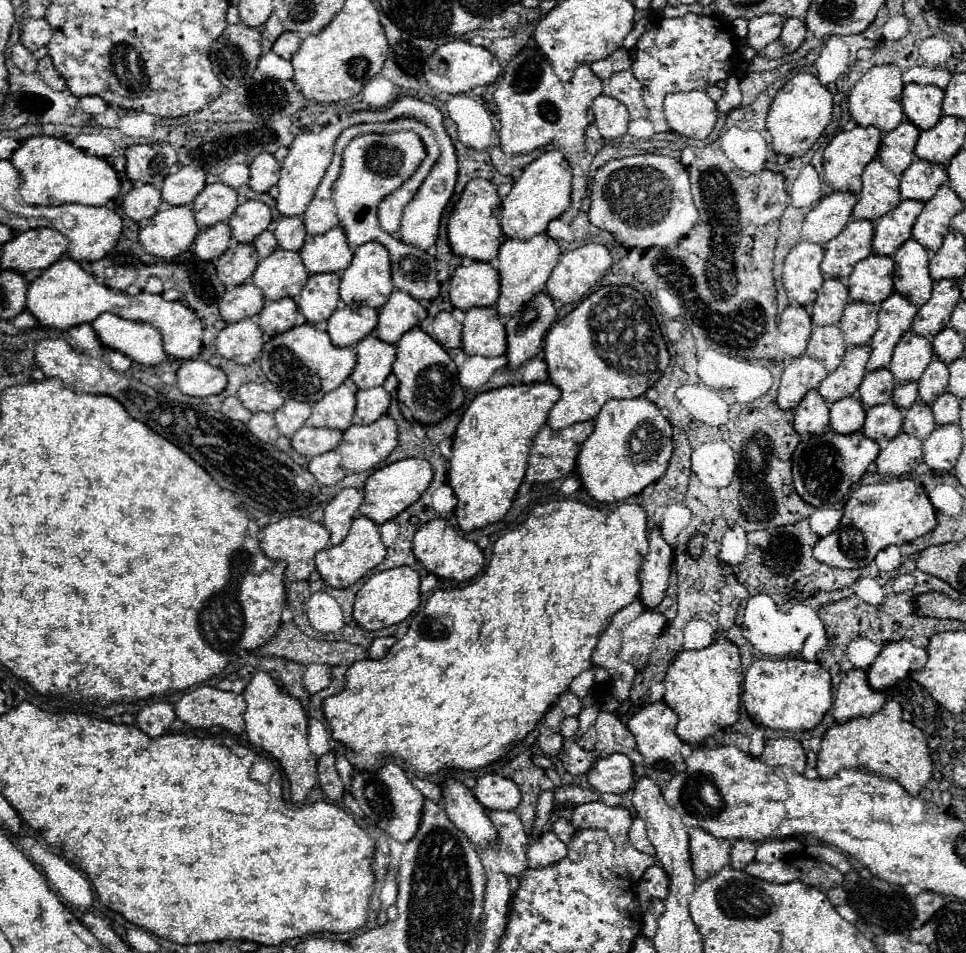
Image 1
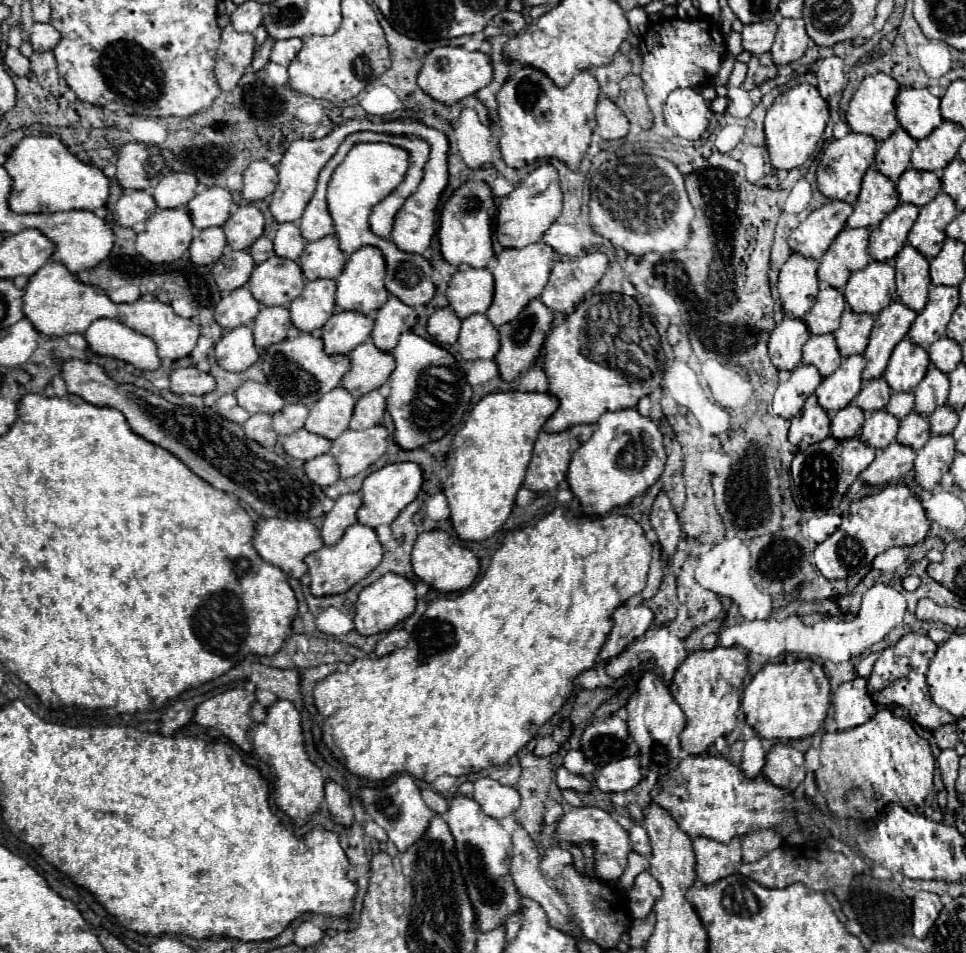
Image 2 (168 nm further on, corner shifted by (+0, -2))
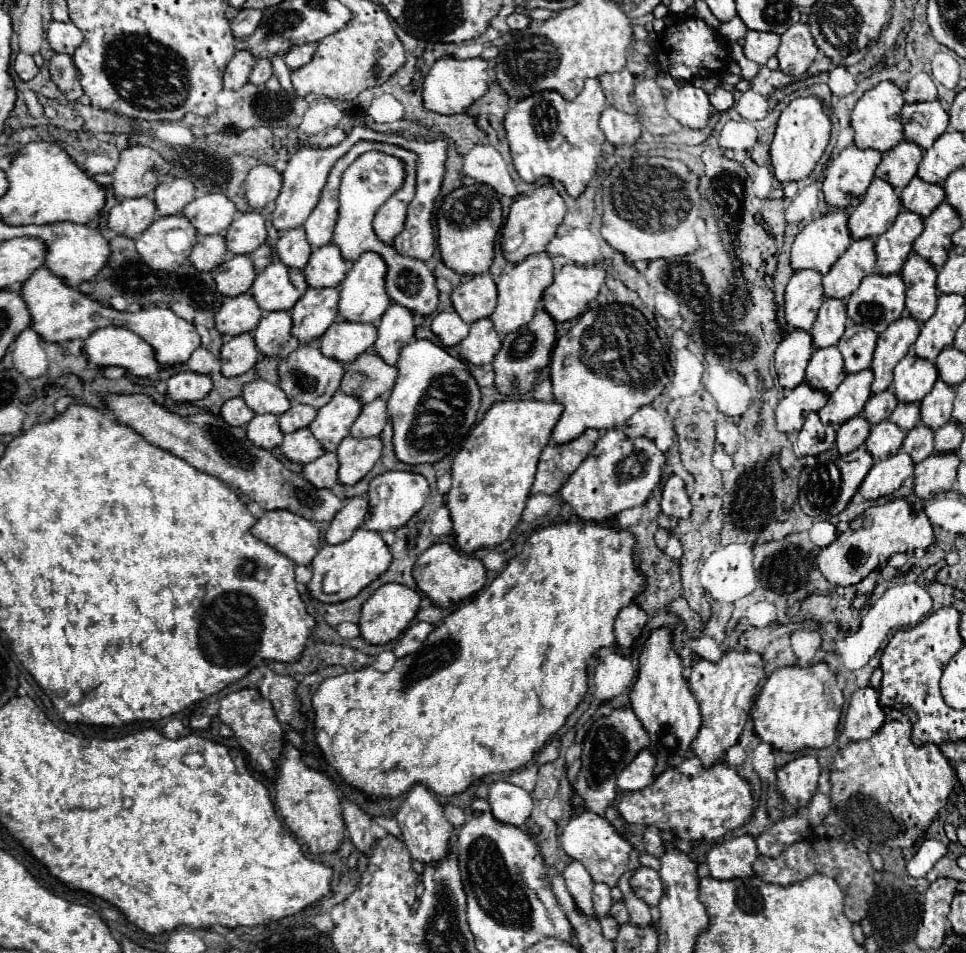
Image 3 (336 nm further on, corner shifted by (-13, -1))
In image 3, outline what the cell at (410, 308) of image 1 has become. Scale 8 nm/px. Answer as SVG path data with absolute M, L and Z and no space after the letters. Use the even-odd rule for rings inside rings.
M392 303L380 319L374 349L388 365L396 365L400 349L414 339L414 315L402 305Z

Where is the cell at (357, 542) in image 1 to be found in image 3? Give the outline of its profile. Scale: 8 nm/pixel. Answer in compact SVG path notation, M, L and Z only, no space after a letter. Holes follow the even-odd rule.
M364 527L356 529L354 535L340 545L324 545L310 563L312 579L308 591L314 599L322 603L342 603L356 597L368 583L378 579L390 565L392 555L388 545L382 541L380 533L368 531Z

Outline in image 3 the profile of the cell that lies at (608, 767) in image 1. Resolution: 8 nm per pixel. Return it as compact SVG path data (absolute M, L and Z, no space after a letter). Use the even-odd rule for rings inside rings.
M642 749L636 759L618 775L618 787L622 791L638 791L654 781L656 759L648 749Z

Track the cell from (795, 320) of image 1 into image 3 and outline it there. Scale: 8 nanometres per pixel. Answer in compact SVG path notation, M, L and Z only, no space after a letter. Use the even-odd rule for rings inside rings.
M790 331L776 347L774 377L776 387L794 389L804 381L804 371L812 355L812 337L806 331Z

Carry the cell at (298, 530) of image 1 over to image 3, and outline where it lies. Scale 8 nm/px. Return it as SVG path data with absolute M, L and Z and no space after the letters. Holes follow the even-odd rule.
M282 509L266 511L250 533L290 557L296 565L310 565L320 545L320 535L312 521Z

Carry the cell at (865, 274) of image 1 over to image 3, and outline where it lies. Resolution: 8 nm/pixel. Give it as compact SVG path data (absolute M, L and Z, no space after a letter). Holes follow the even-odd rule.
M868 275L862 279L860 287L846 299L846 313L856 325L866 325L876 333L882 333L890 323L894 323L904 313L904 281L900 275Z

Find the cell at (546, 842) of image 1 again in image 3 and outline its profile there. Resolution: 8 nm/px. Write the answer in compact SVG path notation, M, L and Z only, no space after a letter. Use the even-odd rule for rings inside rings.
M572 861L564 869L564 881L566 881L566 887L568 887L574 903L576 903L578 913L588 915L588 917L596 917L594 901L592 901L594 881L592 881L590 873L586 871L586 867L582 863L578 863L578 861Z

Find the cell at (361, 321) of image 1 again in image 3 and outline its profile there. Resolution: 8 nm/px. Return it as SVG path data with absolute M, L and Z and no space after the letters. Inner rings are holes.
M336 321L320 337L320 351L324 357L352 363L360 353L368 351L376 341L376 327L370 323Z

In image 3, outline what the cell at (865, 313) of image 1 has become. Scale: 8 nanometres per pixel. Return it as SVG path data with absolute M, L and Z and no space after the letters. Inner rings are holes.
M854 323L846 325L846 331L838 343L838 349L844 357L846 373L858 373L870 367L876 339L878 335L864 325L854 325Z

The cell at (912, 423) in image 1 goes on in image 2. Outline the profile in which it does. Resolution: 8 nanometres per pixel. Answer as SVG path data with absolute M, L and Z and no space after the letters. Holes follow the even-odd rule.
M915 410L899 422L899 432L897 432L897 442L899 444L905 444L905 446L911 446L911 448L919 450L929 438L931 438L929 422L927 422L925 416L917 414Z

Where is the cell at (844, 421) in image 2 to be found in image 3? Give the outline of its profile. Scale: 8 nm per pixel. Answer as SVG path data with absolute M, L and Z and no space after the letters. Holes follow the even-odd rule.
M862 415L848 419L844 425L840 425L836 433L838 453L852 453L866 441L868 433L870 433L870 423Z

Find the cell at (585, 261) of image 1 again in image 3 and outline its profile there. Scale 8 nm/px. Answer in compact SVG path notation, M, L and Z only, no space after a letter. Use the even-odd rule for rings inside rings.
M564 265L554 275L552 285L544 291L542 309L554 321L576 319L588 311L588 305L596 299L604 279L606 271L596 265Z

